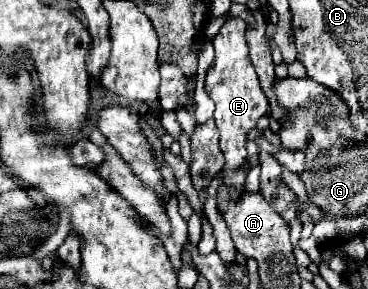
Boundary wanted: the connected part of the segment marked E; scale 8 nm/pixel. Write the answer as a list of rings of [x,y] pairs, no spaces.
[[[228,17],[218,35],[212,39],[216,49],[214,67],[206,75],[206,93],[216,103],[214,121],[220,131],[220,149],[224,151],[226,165],[224,165],[224,185],[232,187],[232,199],[236,199],[244,191],[246,179],[246,133],[256,127],[256,121],[270,109],[270,103],[258,83],[258,75],[254,65],[250,63],[248,45],[244,39],[246,21],[240,17]]]

